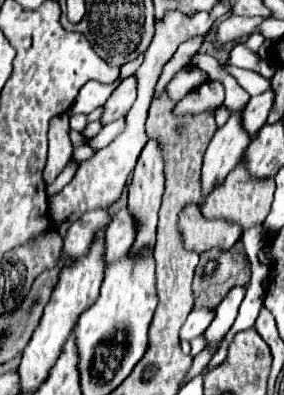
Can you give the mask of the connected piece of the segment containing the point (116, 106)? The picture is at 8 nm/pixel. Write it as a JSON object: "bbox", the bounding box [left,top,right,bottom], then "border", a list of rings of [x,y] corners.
{"bbox":[101,77,137,125],"border":[[[133,77],[123,79],[121,85],[111,93],[111,97],[107,99],[107,103],[103,105],[101,125],[107,125],[107,123],[117,121],[123,115],[127,115],[127,111],[131,109],[135,97],[137,97],[137,93],[135,93],[135,79]]]}

